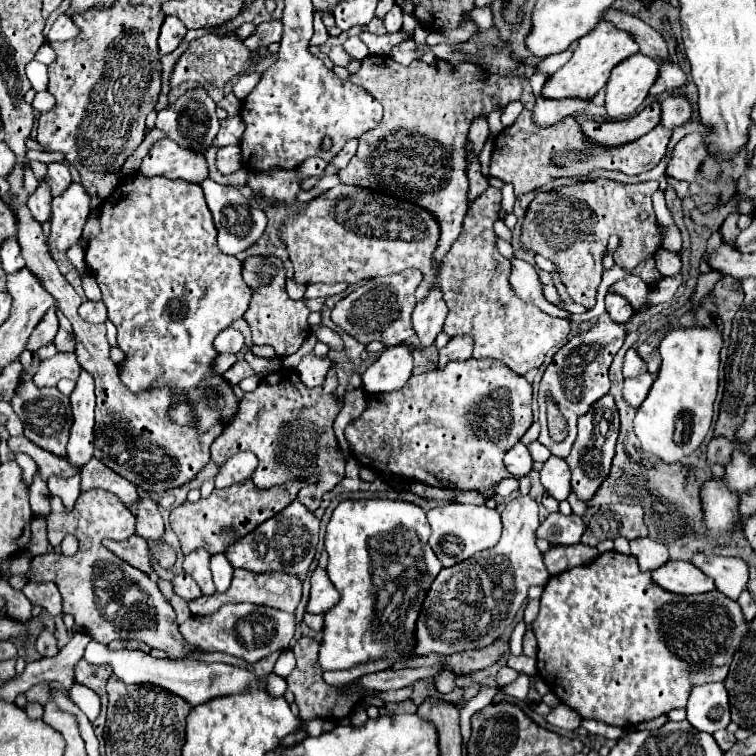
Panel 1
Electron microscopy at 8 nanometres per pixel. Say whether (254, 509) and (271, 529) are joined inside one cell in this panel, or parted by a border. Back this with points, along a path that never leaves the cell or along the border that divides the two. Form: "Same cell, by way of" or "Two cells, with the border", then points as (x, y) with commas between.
Two cells, with the border (242, 538), (246, 534), (253, 532), (262, 522), (273, 518), (278, 512), (281, 512), (288, 506)

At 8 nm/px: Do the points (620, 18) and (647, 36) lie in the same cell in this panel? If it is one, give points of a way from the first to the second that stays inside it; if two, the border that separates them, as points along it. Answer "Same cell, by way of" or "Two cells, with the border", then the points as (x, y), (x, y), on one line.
Same cell, by way of (634, 24)

